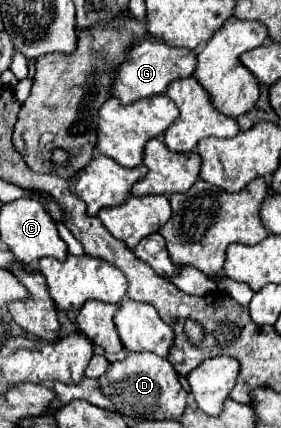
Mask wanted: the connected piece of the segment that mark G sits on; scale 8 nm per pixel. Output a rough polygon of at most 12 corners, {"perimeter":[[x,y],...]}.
{"perimeter":[[149,36],[119,66],[121,104],[163,94],[191,76],[193,50]]}

